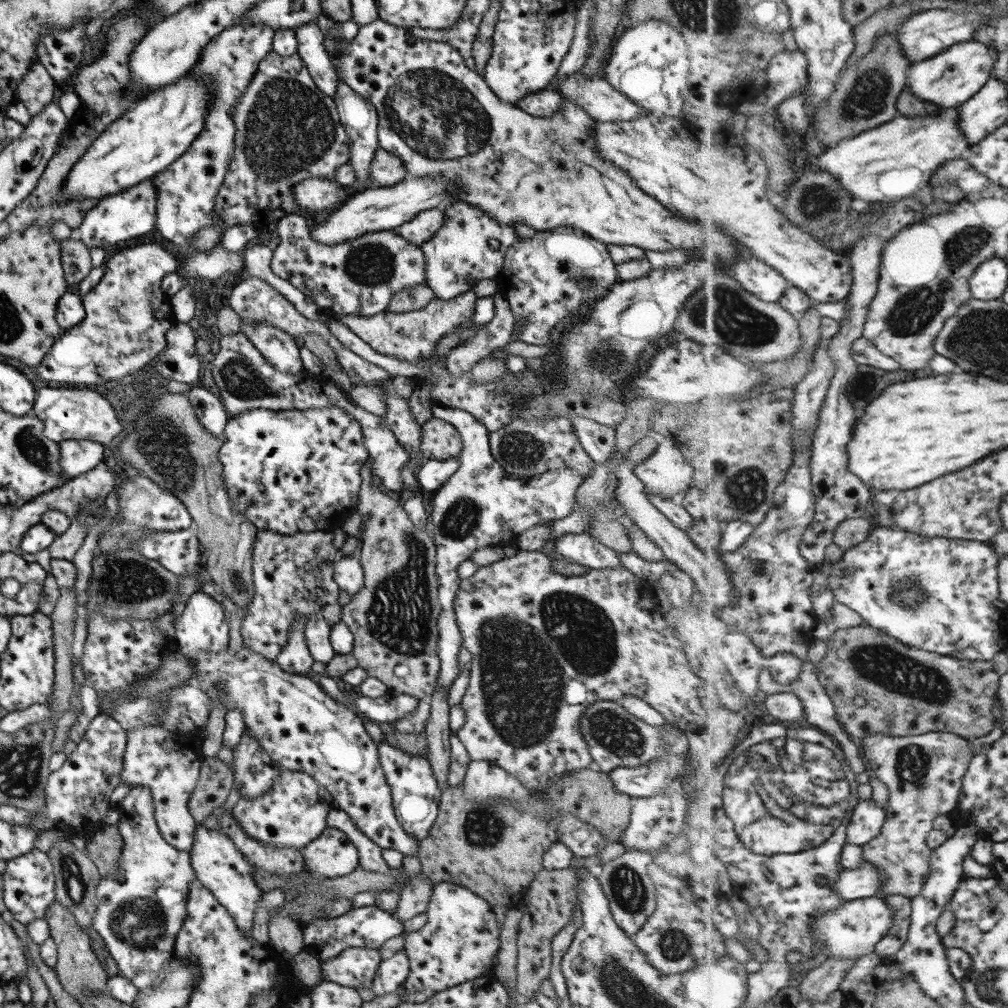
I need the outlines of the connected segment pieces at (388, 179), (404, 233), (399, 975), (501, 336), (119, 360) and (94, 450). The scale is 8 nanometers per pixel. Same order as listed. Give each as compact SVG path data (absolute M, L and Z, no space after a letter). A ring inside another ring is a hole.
M379 146L373 153L369 168L369 180L372 186L391 186L407 176L404 162Z
M440 207L422 210L411 220L396 226L392 231L401 238L420 245L425 239L430 239L433 236L433 233L441 226L443 219Z
M402 951L387 954L373 973L369 990L375 997L400 990L408 973L408 958Z
M495 292L493 297L494 304L494 316L490 322L482 325L479 328L478 333L473 336L467 343L463 343L457 348L453 348L445 357L445 369L449 371L449 375L463 375L463 373L469 373L470 369L477 363L487 357L493 349L501 349L510 341L510 336L514 324L514 318L511 314L511 310L507 302L503 299L503 296L498 292Z
M155 243L135 245L112 254L100 265L102 275L90 292L82 295L84 318L80 324L62 331L49 348L41 363L36 367L41 380L67 382L67 384L105 384L109 380L118 381L127 374L153 362L165 349L165 334L176 323L171 307L160 290L161 279L168 273L179 272L179 262L164 248Z
M63 440L58 442L59 462L62 475L67 478L83 474L105 458L101 443L91 440Z

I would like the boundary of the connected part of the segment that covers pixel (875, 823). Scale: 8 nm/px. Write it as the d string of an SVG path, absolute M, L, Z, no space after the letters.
M873 800L861 801L849 820L848 843L865 847L881 835L885 822L886 810Z

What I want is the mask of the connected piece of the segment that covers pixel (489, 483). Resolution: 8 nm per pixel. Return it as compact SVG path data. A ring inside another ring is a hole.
M433 404L431 407L432 417L447 422L461 438L461 450L457 458L459 468L433 492L431 500L431 522L430 531L435 547L435 579L437 579L437 596L440 604L440 613L437 615L436 629L438 637L436 640L436 655L440 660L440 667L436 676L436 686L442 686L445 691L451 686L451 682L458 675L458 650L461 644L461 635L458 631L454 615L454 598L458 584L457 568L460 562L466 561L469 555L481 547L501 546L506 550L514 548L517 543L517 536L526 528L545 521L561 520L567 516L576 504L575 493L583 480L580 474L569 468L548 470L541 474L534 474L531 477L513 478L505 474L504 470L497 464L490 453L489 432L475 420L468 412L461 409L443 407Z

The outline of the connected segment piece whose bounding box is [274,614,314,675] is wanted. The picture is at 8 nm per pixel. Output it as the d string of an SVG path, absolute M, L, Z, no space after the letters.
M296 614L294 622L290 626L287 644L277 654L274 661L283 672L304 675L309 672L314 660L304 641L304 623L300 620L300 616L301 614Z

